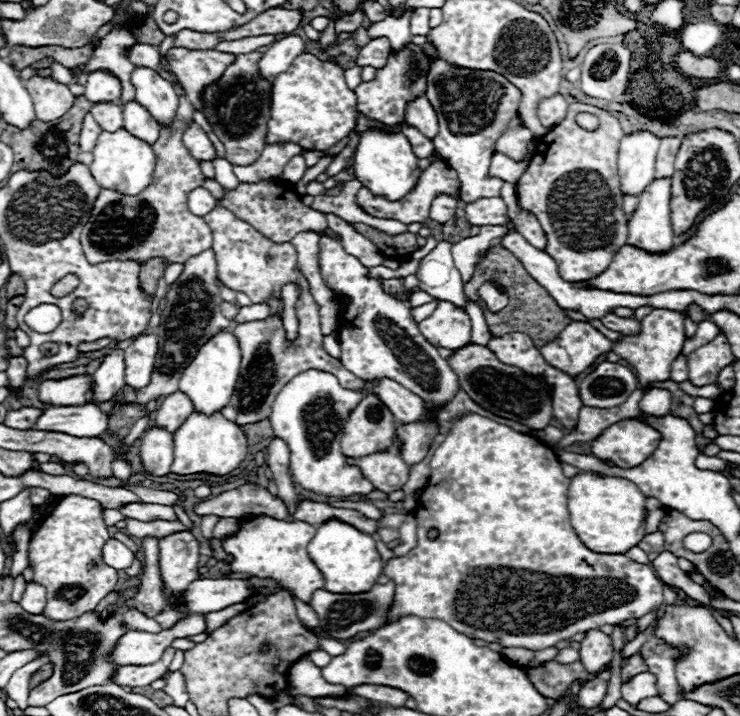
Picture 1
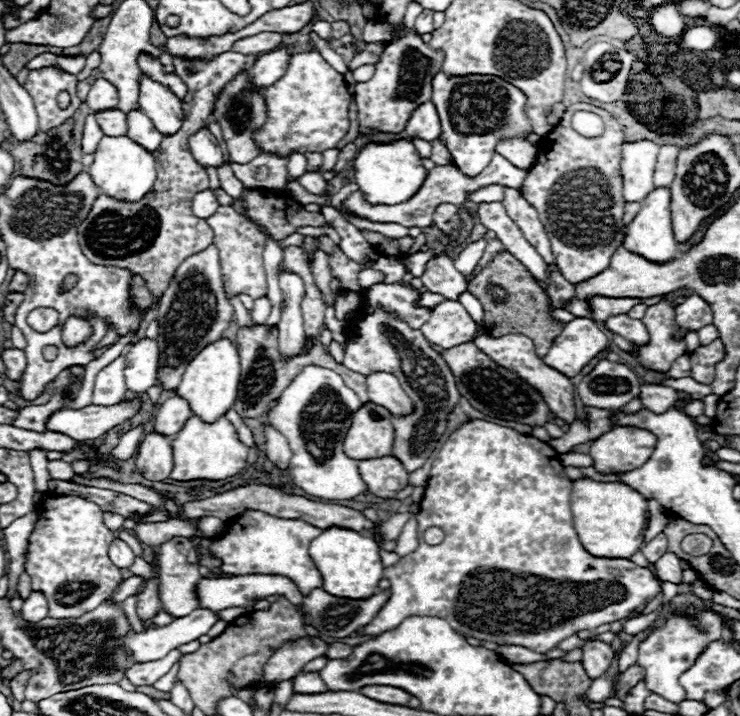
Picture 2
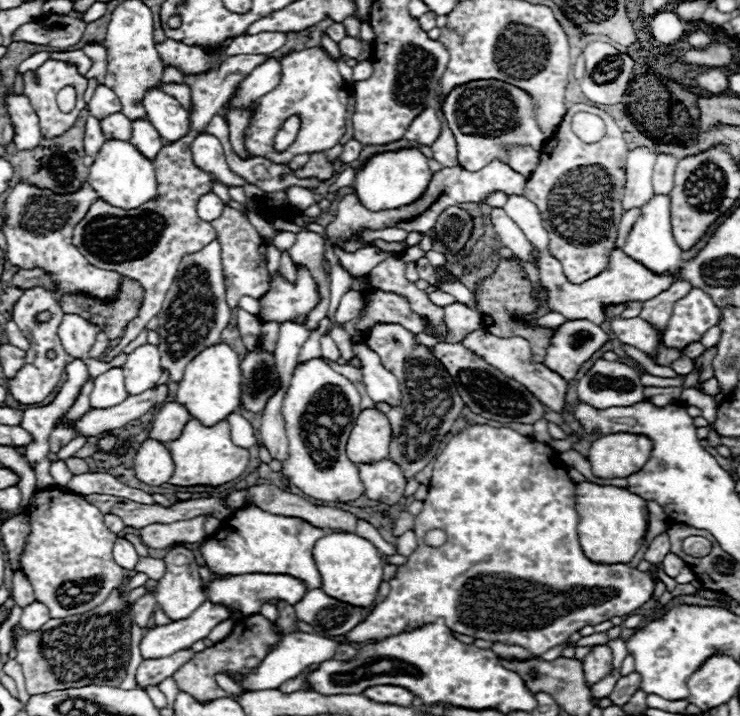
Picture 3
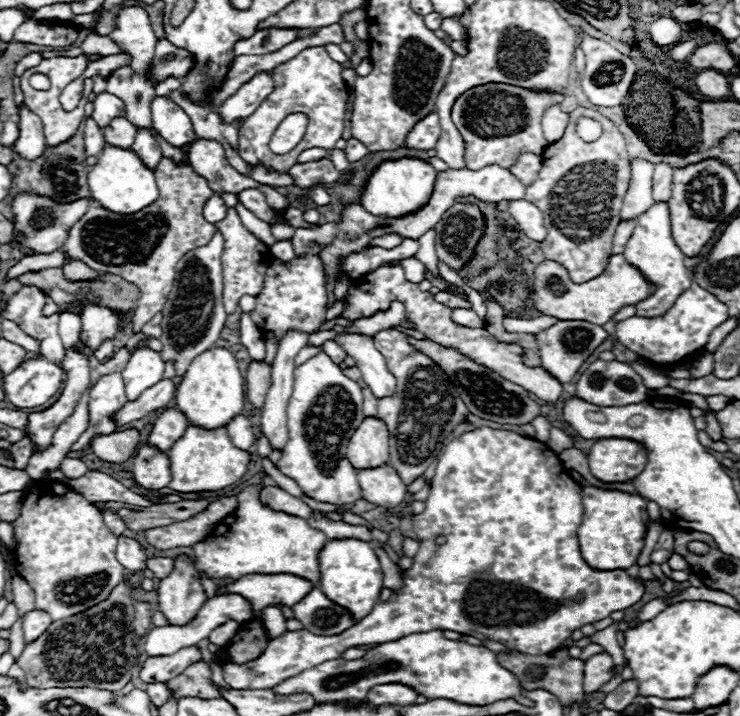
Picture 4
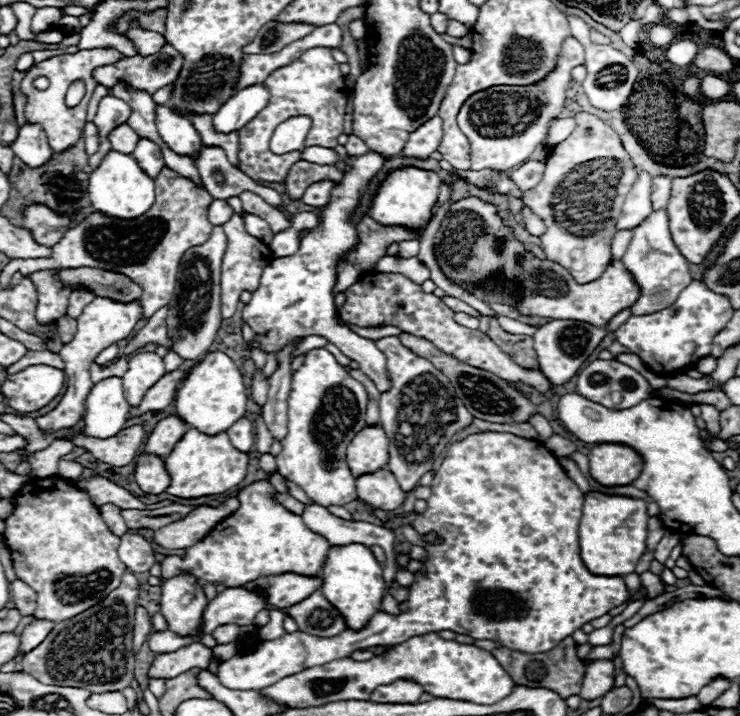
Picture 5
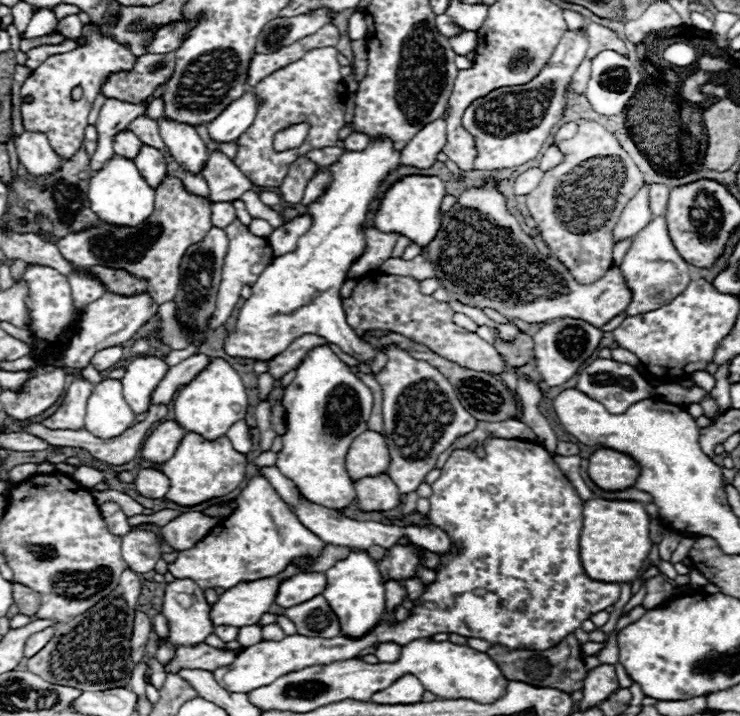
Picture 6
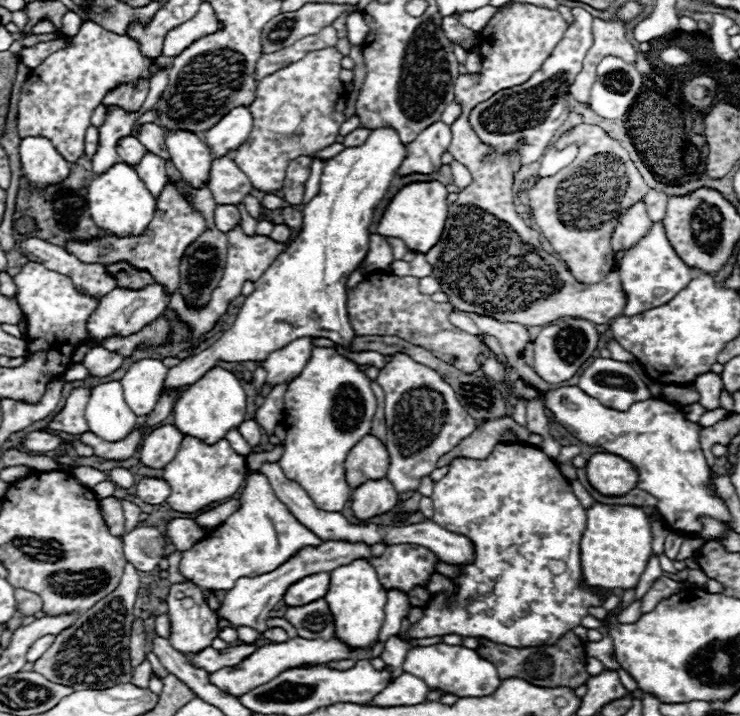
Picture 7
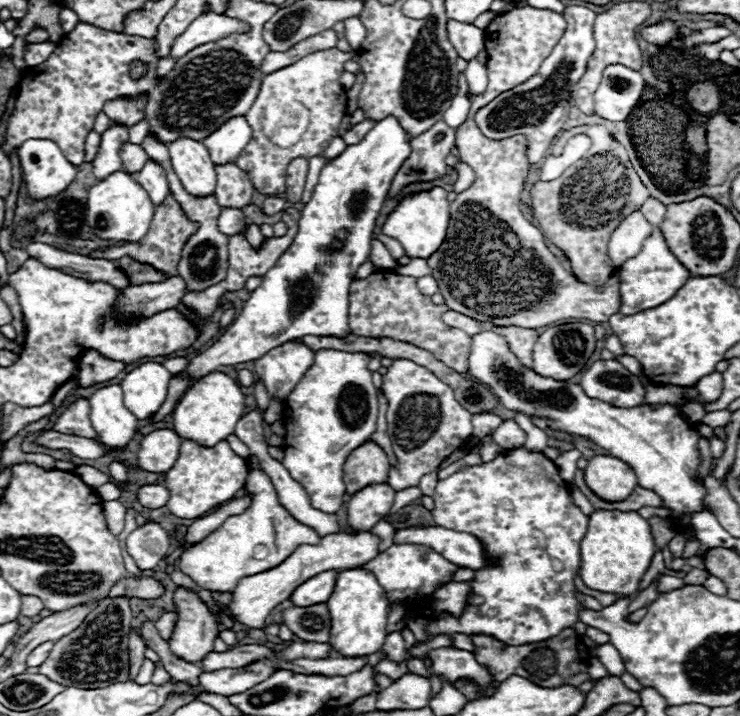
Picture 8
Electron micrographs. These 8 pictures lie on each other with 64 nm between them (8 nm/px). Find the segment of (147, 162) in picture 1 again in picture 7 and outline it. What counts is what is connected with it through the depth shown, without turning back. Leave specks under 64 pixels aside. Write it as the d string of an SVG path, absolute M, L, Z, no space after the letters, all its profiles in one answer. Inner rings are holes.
M124 162L96 176L88 186L88 212L96 226L114 236L142 236L156 210L156 200L138 178L136 170Z

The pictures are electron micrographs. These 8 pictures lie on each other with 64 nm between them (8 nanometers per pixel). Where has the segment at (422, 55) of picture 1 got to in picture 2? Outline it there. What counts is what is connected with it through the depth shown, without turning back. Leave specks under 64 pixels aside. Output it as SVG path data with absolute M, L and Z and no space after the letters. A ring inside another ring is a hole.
M414 30L402 32L384 44L376 72L368 82L358 82L354 86L354 100L358 106L360 134L400 134L404 132L412 112L424 104L432 102L432 78L442 70L444 52L430 48L420 34Z

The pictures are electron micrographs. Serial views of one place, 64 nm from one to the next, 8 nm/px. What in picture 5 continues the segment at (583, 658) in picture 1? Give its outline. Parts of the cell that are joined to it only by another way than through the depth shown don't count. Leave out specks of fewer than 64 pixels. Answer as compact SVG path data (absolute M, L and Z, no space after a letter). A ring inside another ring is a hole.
M592 660L586 666L586 676L582 682L582 700L596 700L614 688L614 664L612 660Z

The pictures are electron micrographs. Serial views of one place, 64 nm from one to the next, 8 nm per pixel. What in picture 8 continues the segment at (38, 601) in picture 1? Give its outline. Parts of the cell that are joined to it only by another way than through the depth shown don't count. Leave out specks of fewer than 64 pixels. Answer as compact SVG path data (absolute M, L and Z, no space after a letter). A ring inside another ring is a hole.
M48 642L48 644L40 644L40 648L36 648L36 650L28 656L28 660L26 660L26 662L28 662L28 666L34 666L34 668L36 668L36 666L40 666L40 664L48 658L48 654L50 654L52 646L54 646L52 642Z

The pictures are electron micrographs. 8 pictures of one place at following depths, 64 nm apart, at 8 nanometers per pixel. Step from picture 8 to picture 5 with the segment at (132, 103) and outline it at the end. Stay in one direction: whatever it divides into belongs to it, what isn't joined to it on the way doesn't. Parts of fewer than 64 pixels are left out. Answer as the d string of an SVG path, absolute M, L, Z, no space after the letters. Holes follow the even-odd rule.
M168 44L158 54L146 58L132 56L120 60L118 64L98 68L94 76L108 90L114 88L116 84L124 84L126 88L154 94L156 90L174 82L180 68L182 68L182 56Z

